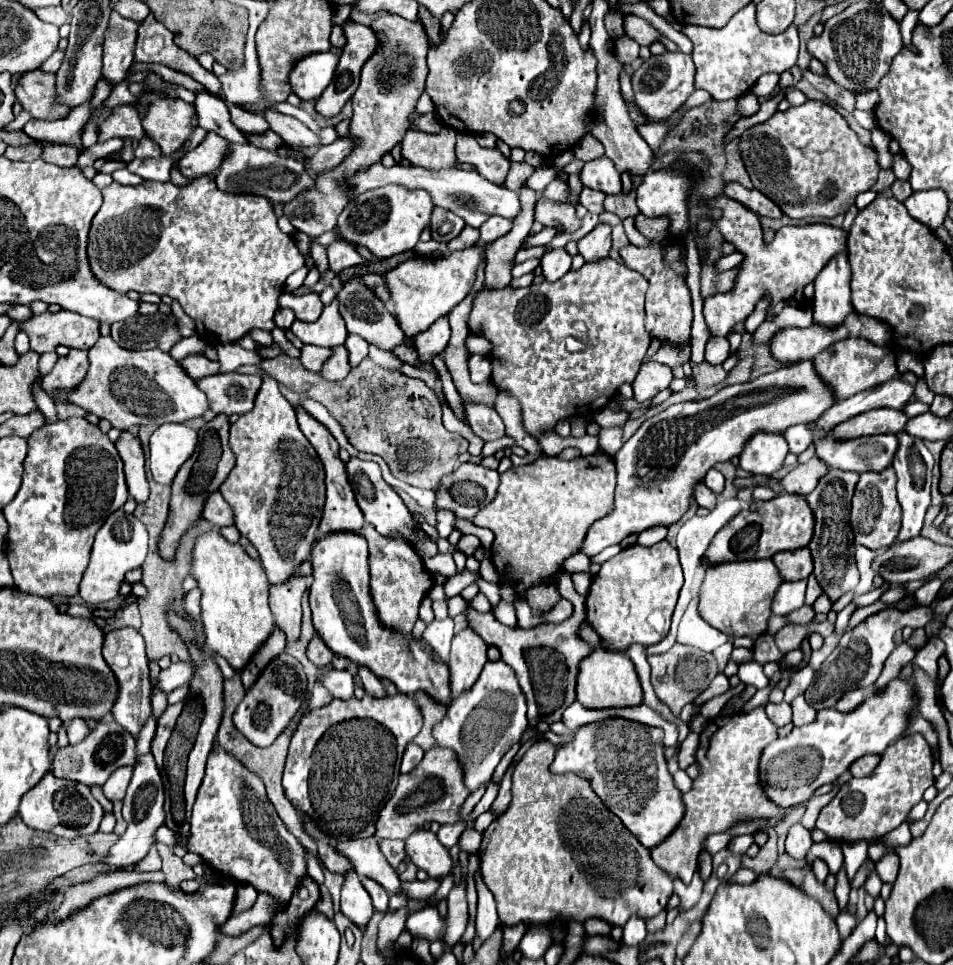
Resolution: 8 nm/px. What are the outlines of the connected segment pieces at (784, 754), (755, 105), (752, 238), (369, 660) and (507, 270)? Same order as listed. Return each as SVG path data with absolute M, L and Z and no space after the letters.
M893 678L885 688L869 692L863 704L851 712L837 712L833 708L819 710L815 722L793 728L789 736L777 738L763 750L759 762L763 790L785 810L807 802L819 786L835 782L853 760L865 754L883 754L891 742L899 740L909 728L911 712L917 704L915 680Z
M745 92L737 98L737 114L743 118L747 116L753 116L755 112L759 110L759 100L755 96L755 92Z
M717 196L701 200L701 208L721 212L723 238L745 256L737 268L739 272L737 278L733 280L733 290L715 294L713 298L705 300L703 314L711 336L727 336L739 322L743 322L755 310L757 302L763 298L769 298L767 320L779 316L785 306L799 306L803 302L803 288L815 280L815 276L835 254L843 250L843 244L847 240L847 232L841 228L833 228L829 224L805 224L781 228L775 234L773 242L767 244L763 240L759 216L747 206L729 200L727 196Z
M329 532L325 538L317 538L311 548L311 566L313 566L313 584L309 588L309 604L313 612L313 626L323 638L323 642L339 656L349 658L355 664L369 666L377 676L389 678L399 692L413 694L417 690L425 690L433 698L449 704L449 680L447 680L447 664L433 654L431 648L425 646L423 640L415 642L413 638L395 634L381 626L377 620L377 612L369 594L369 568L367 568L367 540L357 532Z
M523 186L519 192L519 200L521 200L521 210L513 220L511 232L501 236L493 244L487 244L485 284L489 284L489 288L497 288L511 282L515 254L533 226L533 204L537 200L537 192Z

